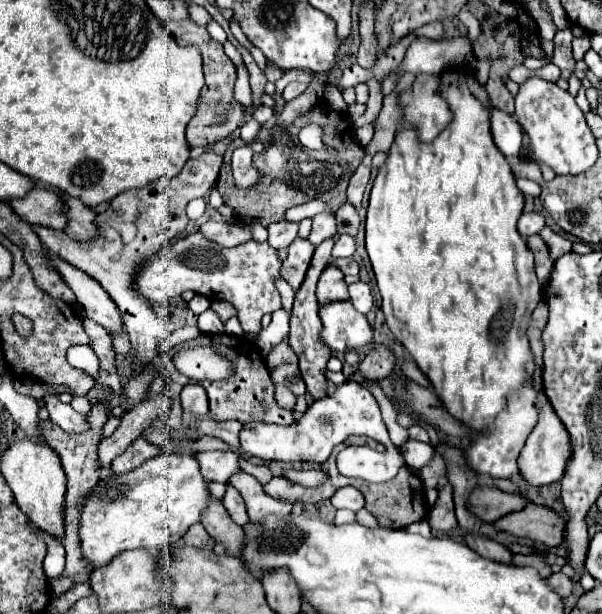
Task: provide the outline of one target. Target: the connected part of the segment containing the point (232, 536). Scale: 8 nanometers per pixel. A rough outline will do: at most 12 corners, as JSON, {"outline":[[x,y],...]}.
{"outline":[[211,501],[201,523],[215,543],[241,557],[243,529],[221,501]]}

